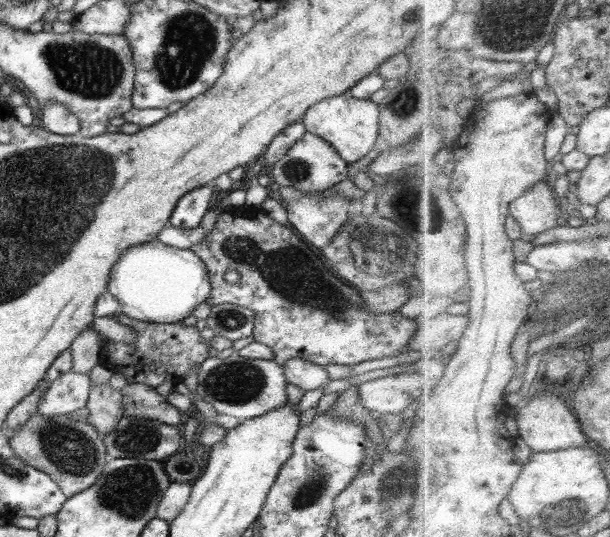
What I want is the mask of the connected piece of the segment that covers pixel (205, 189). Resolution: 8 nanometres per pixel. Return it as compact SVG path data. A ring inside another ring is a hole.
M209 183L181 196L171 212L170 224L183 229L199 226L205 214L211 209L211 197L215 189L214 184Z

